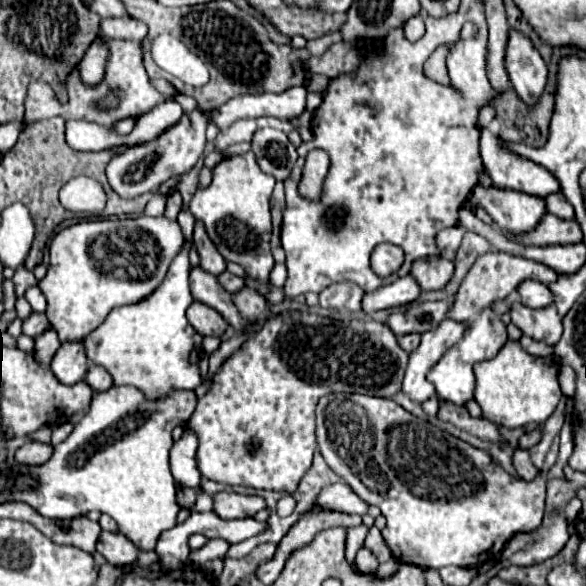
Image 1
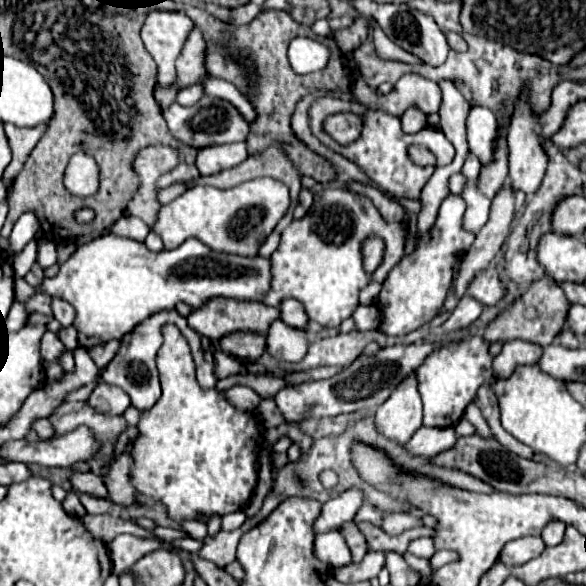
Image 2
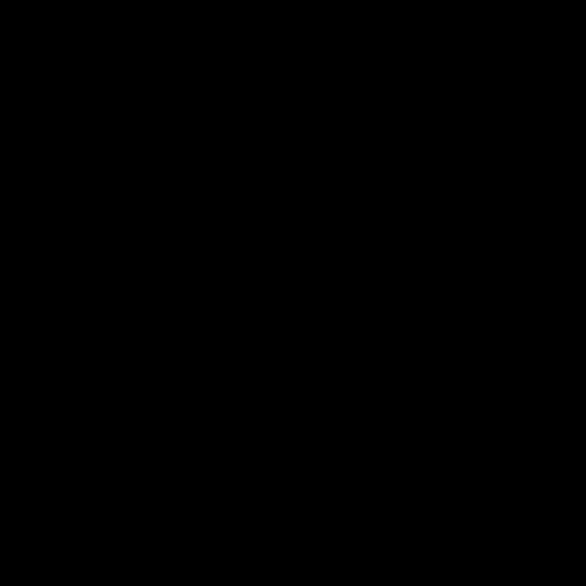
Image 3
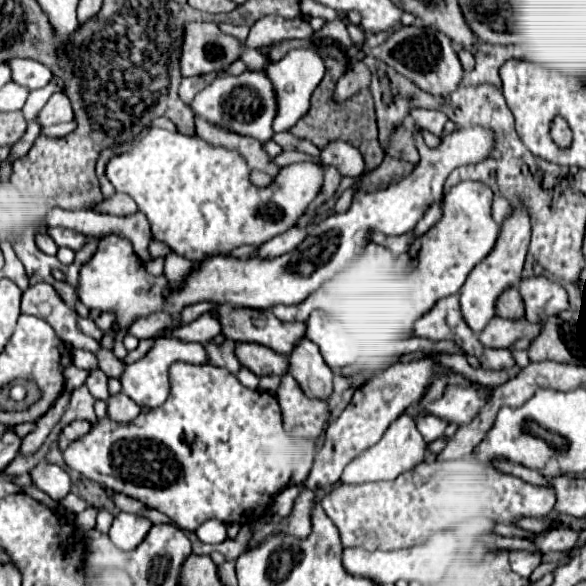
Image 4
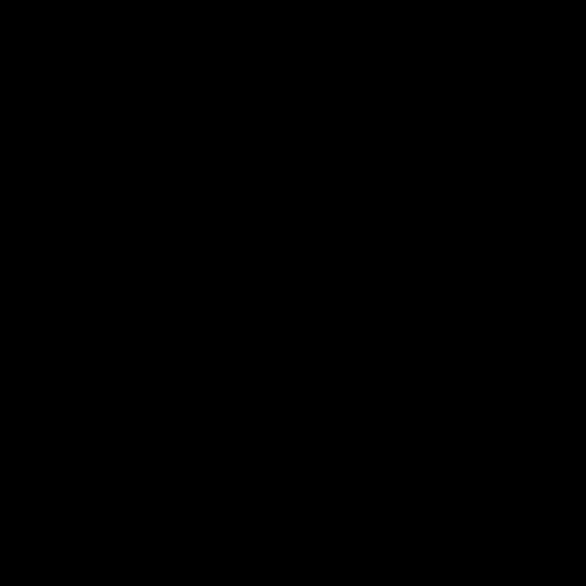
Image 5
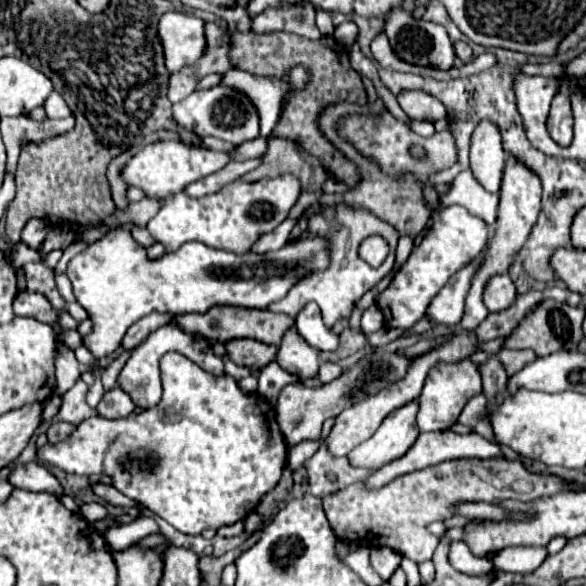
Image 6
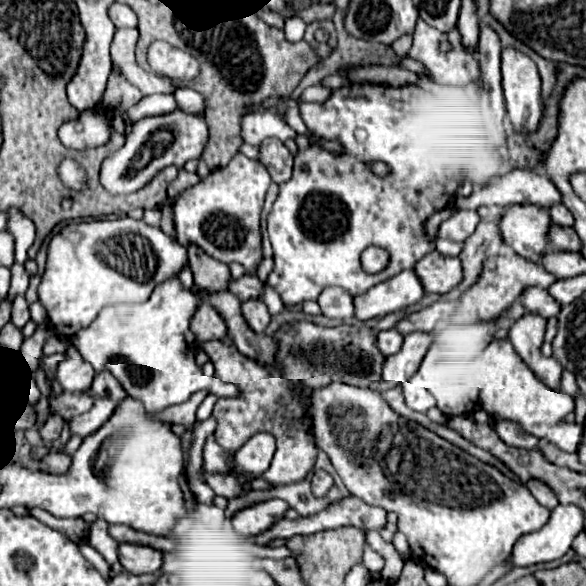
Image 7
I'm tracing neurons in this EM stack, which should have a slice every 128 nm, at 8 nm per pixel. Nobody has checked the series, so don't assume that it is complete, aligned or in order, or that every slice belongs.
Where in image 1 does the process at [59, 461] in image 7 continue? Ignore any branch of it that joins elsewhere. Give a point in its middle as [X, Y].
[33, 454]

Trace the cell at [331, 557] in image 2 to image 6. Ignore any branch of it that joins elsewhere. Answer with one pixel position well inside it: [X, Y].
[358, 561]

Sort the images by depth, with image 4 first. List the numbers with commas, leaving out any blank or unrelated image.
4, 6, 2, 7, 1

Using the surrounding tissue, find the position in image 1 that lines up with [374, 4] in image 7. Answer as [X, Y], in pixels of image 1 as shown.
[383, 5]

